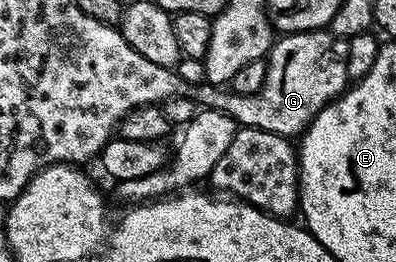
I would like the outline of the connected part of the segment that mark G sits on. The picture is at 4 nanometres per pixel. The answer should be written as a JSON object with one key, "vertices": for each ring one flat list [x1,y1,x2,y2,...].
{"vertices":[[328,30,315,32,300,32,290,35,279,35,270,49,266,60,266,81,256,94,236,94,213,84,203,83,197,89,196,99,203,109,211,108,217,112,228,114,243,128,259,128,272,134,280,134,287,138,301,137,306,128,320,114,320,110,331,100,337,100,348,87,348,44,339,36,334,36]]}

